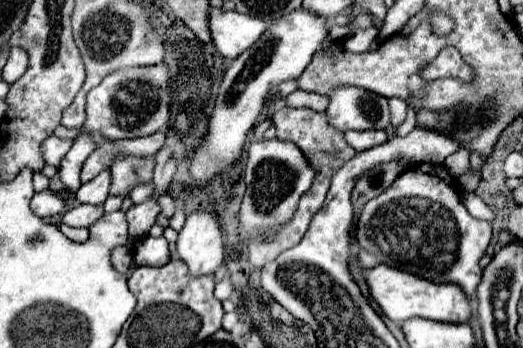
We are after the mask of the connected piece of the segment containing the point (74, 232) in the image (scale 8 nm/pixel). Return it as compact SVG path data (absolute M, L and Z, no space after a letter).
M61 224L59 230L61 230L67 238L71 238L73 242L85 242L85 240L89 238L89 230L87 230L87 228L69 228L69 226Z

